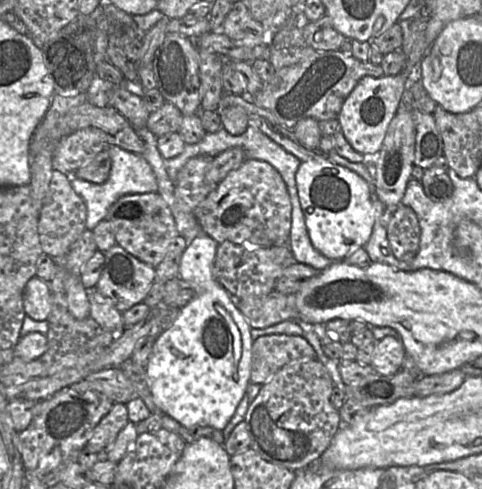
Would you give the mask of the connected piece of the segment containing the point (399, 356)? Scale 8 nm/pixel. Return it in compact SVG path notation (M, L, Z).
M385 336L375 346L370 366L374 373L392 375L403 368L406 351L400 340Z

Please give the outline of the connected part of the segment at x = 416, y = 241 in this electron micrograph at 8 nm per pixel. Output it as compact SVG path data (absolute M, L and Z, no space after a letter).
M402 203L393 208L386 234L391 251L397 259L401 260L407 252L417 252L420 246L421 230L413 209Z

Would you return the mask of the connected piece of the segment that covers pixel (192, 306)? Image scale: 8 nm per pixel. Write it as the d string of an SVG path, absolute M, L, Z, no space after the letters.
M202 234L185 248L178 277L192 286L195 296L181 308L171 327L155 339L145 372L153 402L163 413L183 427L208 426L222 431L250 383L253 340L251 327L237 308L236 300L213 277L212 266L218 245L210 236Z

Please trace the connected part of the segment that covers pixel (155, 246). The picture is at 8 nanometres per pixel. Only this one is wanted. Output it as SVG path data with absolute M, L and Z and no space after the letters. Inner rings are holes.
M157 192L121 196L109 207L105 219L112 225L116 244L154 268L163 260L171 241L179 235L169 207Z

